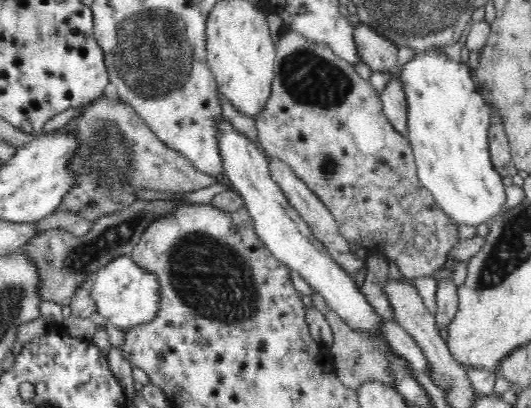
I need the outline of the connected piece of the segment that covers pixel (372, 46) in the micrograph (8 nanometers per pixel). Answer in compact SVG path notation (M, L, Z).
M360 23L353 29L353 42L359 60L365 62L371 72L390 72L396 69L398 47L391 39L381 37Z

